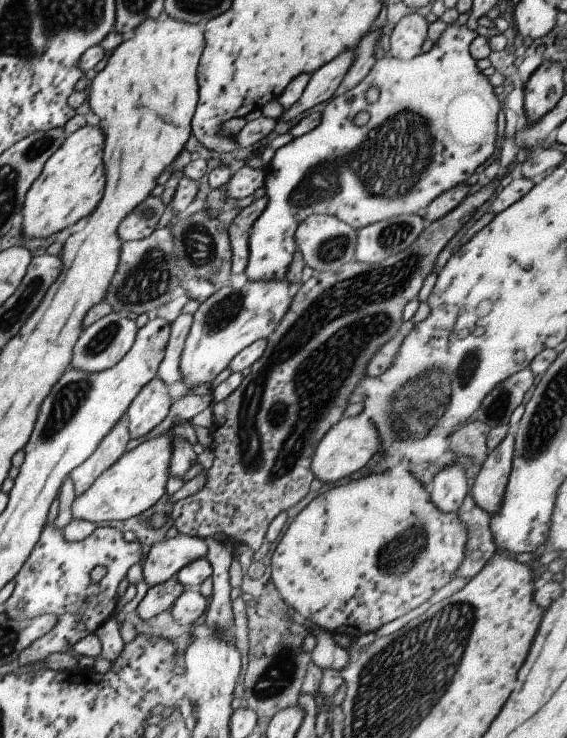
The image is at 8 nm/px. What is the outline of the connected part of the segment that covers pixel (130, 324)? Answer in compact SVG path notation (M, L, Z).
M109 313L84 328L81 336L77 338L73 350L71 350L71 362L69 368L83 370L83 372L101 372L111 368L129 348L134 341L137 326L133 320L126 318L125 315Z

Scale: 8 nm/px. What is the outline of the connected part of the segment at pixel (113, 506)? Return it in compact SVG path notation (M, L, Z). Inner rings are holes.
M172 427L156 437L140 443L124 452L105 472L95 478L93 484L71 502L71 518L87 520L95 524L101 522L122 521L153 506L165 492L168 477L169 458L171 458Z

